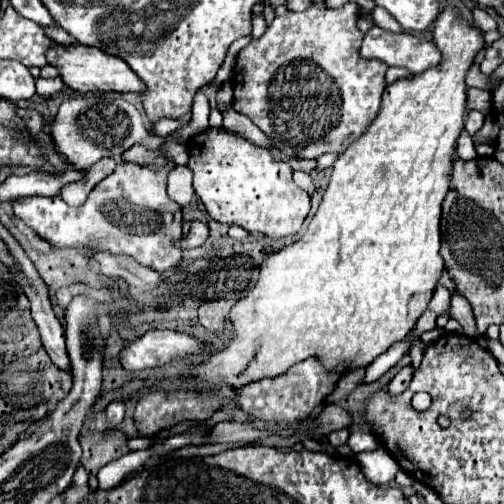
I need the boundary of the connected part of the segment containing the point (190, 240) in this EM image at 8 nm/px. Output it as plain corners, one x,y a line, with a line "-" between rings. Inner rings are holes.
192,222
190,224
192,228
190,228
190,232
188,232
188,236
184,236
180,242
178,242
178,248
182,248
182,250
190,250
190,248
198,248
198,246
202,246
204,242
206,242
206,238
208,238
208,226
204,224
204,222

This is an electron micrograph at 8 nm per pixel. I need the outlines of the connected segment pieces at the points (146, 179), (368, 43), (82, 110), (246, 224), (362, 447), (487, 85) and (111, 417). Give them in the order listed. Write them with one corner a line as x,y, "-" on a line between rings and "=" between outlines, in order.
166,160
166,168
160,172
154,172
148,166
138,164
118,164
114,174
104,178
88,196
86,204
80,208
68,206
60,196
42,198
42,196
30,196
22,200
12,202
14,218
22,220
28,228
38,232
40,238
46,242
58,246
58,248
76,248
92,256
92,250
108,250
112,254
128,254
142,266
148,266
152,270
164,272
172,266
176,266
182,258
182,252
174,248
174,242
182,238
182,206
168,198
166,194
166,178
170,172
170,166
174,166
170,160
=
378,26
366,32
360,54
364,58
378,58
388,66
408,68
414,74
438,66
442,58
434,42
412,34
392,34
=
102,92
64,100
58,108
58,114
54,116
50,124
50,134
62,158
68,158
68,162
76,170
86,170
94,162
106,156
120,158
122,152
126,152
134,144
144,144
154,150
162,146
162,138
152,136
146,130
142,114
132,104
128,104
122,98
112,98
108,94
102,94
=
208,128
206,132
196,134
192,140
186,142
186,148
190,154
188,168
194,172
194,192
200,196
212,220
224,224
238,224
250,234
264,234
268,238
284,238
298,234
310,212
310,194
294,184
294,170
288,162
276,158
268,148
256,146
250,140
224,128
=
358,430
358,432
350,434
348,446
350,446
350,450
354,454
358,454
358,452
366,452
366,450
376,450
378,448
378,440
376,440
376,436
372,432
=
478,60
474,62
474,66
468,70
468,74
466,74
466,84
468,86
474,86
474,88
482,88
482,90
488,90
488,92
492,92
494,88
497,88
498,85
491,82
491,75
482,74
480,72
480,68
478,68
=
112,402
112,404
106,408
106,416
108,416
108,424
114,428
114,426
120,424
122,418
124,418
124,404
122,404
122,402

